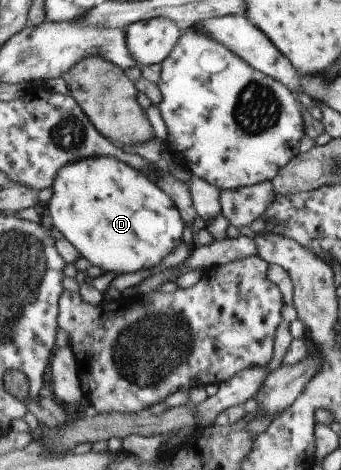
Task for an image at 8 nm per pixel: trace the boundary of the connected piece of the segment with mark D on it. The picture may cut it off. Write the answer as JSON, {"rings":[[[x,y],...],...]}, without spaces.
{"rings":[[[110,156],[86,157],[60,168],[56,175],[47,210],[53,227],[63,235],[82,256],[106,272],[124,276],[138,270],[152,270],[182,242],[185,222],[176,202],[149,176]]]}

